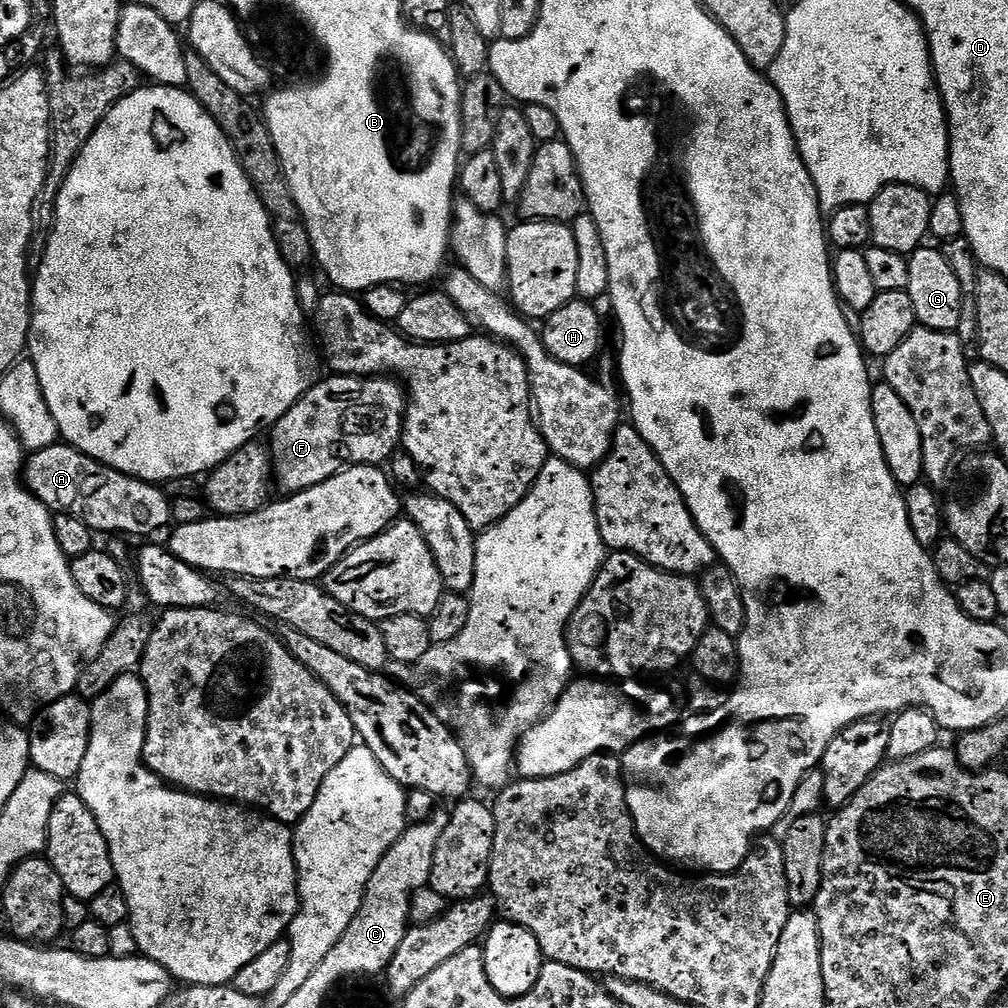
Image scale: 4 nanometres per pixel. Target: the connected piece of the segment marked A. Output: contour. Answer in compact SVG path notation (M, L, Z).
M57 442L51 444L49 448L31 453L25 459L22 479L28 492L34 494L34 498L41 500L48 507L49 513L78 518L78 522L86 522L86 526L94 534L114 532L110 534L119 534L124 538L129 538L128 536L152 538L155 537L152 536L155 532L162 531L164 527L167 529L173 523L172 501L160 486L114 470L110 466L100 463L99 460L90 458L84 452L78 451L70 444Z

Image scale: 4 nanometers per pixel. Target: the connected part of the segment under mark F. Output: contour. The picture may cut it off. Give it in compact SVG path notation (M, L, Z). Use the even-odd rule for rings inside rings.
M329 375L327 378L321 379L312 385L311 390L300 399L293 408L286 410L286 414L282 419L273 424L270 429L272 435L272 444L270 443L270 468L274 473L274 484L284 491L284 494L295 494L305 492L308 488L318 486L323 480L329 480L331 476L338 472L343 472L345 468L353 464L374 464L383 465L383 460L388 460L395 454L396 448L401 447L402 437L404 435L404 413L406 411L406 392L403 387L395 379L392 378L365 378L362 376L337 376Z

